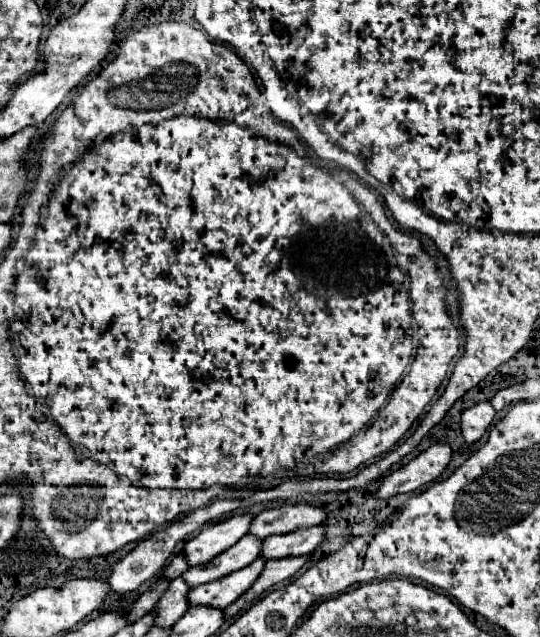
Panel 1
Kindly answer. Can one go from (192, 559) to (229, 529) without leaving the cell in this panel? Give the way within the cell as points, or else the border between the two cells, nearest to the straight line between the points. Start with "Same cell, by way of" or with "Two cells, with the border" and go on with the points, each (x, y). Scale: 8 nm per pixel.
Same cell, by way of (198, 559)

